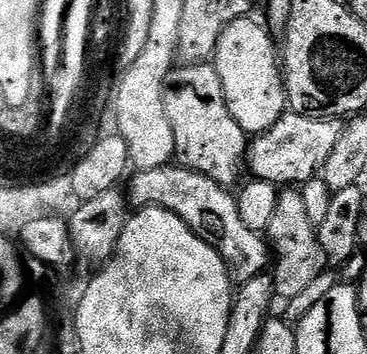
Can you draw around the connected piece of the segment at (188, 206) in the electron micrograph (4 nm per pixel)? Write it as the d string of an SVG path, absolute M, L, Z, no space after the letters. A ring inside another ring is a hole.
M180 163L142 169L134 172L132 177L128 182L127 197L134 206L160 205L162 209L183 219L183 223L187 223L187 227L191 227L191 231L203 239L203 243L207 243L224 259L238 282L260 277L270 268L271 246L268 240L262 234L251 231L247 223L243 223L237 198L226 186L200 176Z

